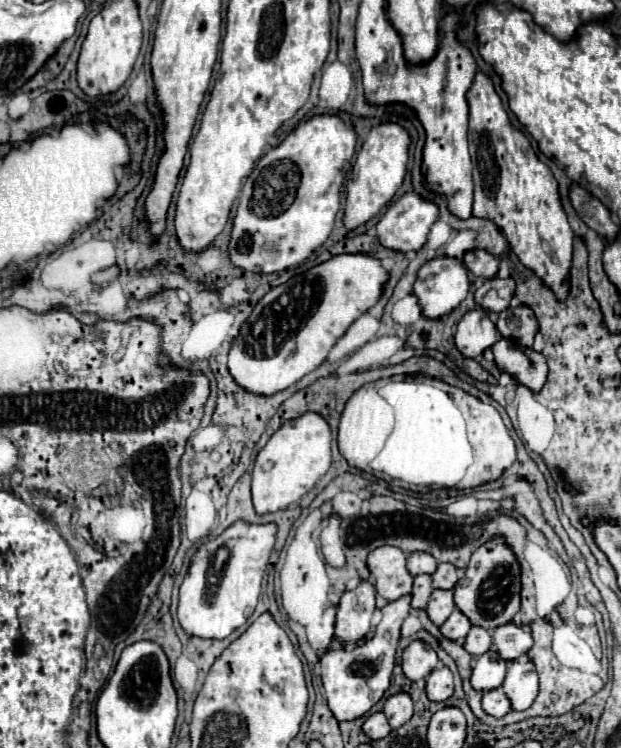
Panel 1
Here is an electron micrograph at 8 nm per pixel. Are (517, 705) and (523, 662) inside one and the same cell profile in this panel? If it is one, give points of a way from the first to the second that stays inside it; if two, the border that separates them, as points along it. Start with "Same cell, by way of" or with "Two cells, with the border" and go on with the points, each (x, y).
Same cell, by way of (516, 683)

